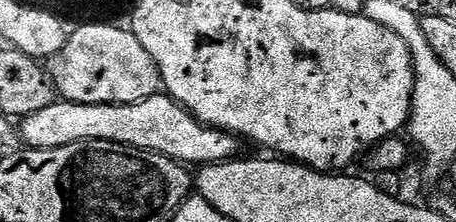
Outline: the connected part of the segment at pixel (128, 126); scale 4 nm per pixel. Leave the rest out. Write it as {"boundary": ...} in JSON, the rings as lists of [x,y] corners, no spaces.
{"boundary":[[[166,93],[150,95],[145,101],[136,103],[106,103],[85,105],[56,101],[41,113],[26,115],[18,124],[19,131],[28,148],[36,151],[57,149],[61,145],[73,145],[77,141],[113,141],[126,147],[152,151],[174,159],[180,165],[195,163],[226,163],[240,154],[240,140],[230,133],[207,127],[184,110]]]}

